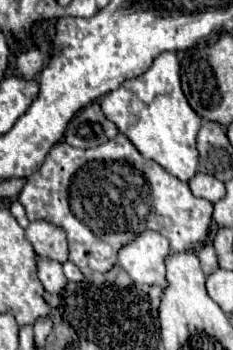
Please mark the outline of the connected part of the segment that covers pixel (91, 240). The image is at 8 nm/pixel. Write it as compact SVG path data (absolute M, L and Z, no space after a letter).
M118 134L106 144L90 150L80 150L66 142L58 142L48 152L42 168L26 180L18 200L24 206L28 220L48 220L66 230L70 260L80 266L84 276L90 276L92 270L108 272L116 264L118 250L142 230L160 232L168 238L172 252L184 252L194 250L204 242L212 222L212 204L204 198L196 198L190 192L188 182L168 174L154 160L146 160L124 134Z

